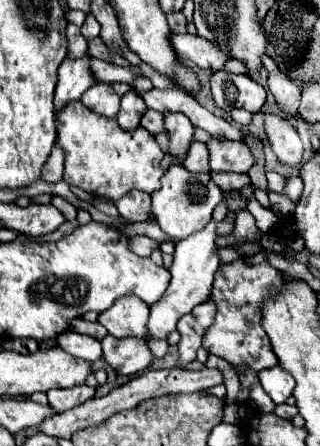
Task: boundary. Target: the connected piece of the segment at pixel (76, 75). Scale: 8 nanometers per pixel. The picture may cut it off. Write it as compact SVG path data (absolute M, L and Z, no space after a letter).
M84 55L82 59L64 59L58 73L58 83L56 83L56 93L54 93L54 109L60 111L66 107L70 101L78 101L82 93L96 83L88 69L90 57Z

